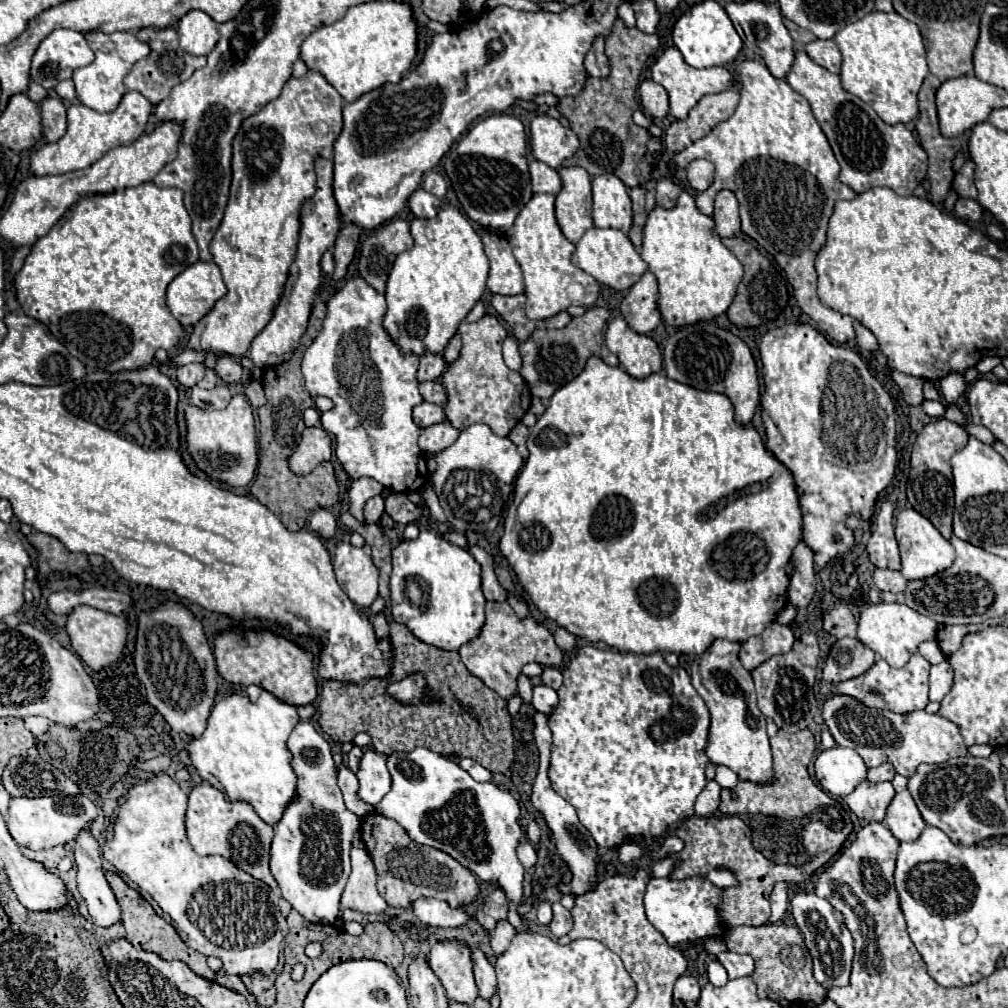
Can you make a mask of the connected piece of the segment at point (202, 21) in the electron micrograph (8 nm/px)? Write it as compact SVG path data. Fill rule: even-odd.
M189 11L177 25L179 45L189 55L209 55L219 41L217 23L203 11Z

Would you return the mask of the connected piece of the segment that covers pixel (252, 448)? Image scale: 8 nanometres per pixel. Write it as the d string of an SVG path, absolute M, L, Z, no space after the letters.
M241 395L233 397L231 403L221 411L207 411L193 405L185 407L187 423L187 451L193 457L197 469L207 477L221 481L229 487L245 487L257 469L257 431L253 419L253 407Z

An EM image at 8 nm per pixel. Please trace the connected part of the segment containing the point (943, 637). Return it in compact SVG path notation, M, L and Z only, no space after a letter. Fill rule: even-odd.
M983 623L983 625L953 625L953 627L943 627L939 629L937 633L937 641L939 641L939 647L945 655L949 653L955 653L961 645L961 639L967 635L967 633L973 633L973 631L979 631L979 629L985 629L989 627L991 623Z

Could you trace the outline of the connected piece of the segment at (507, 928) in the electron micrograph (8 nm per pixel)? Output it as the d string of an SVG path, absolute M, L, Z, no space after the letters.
M499 921L497 923L497 929L491 935L491 949L493 949L495 957L499 957L509 947L511 939L515 937L515 933L517 931L513 929L513 925L509 925L509 921Z

